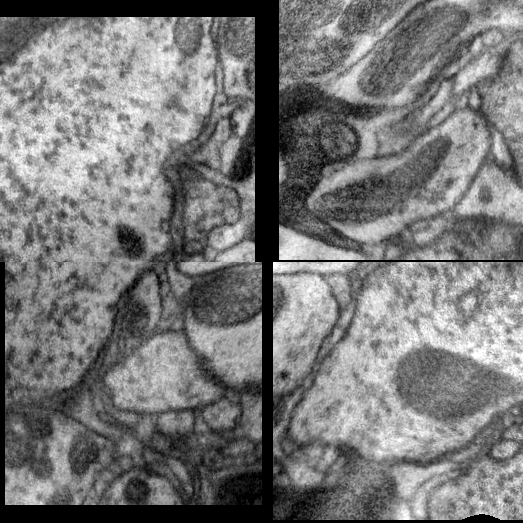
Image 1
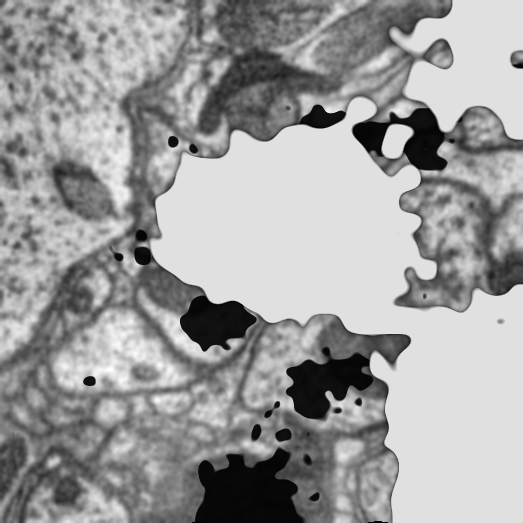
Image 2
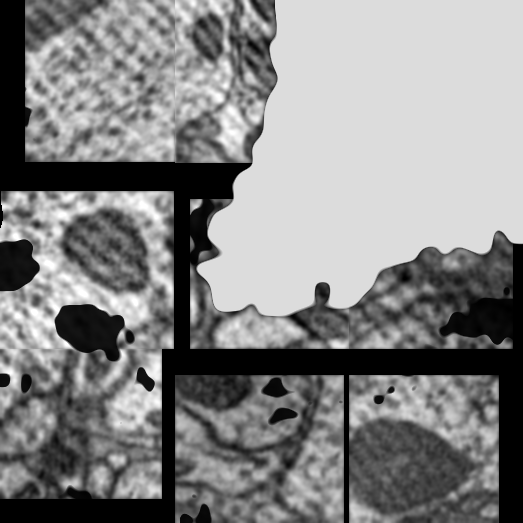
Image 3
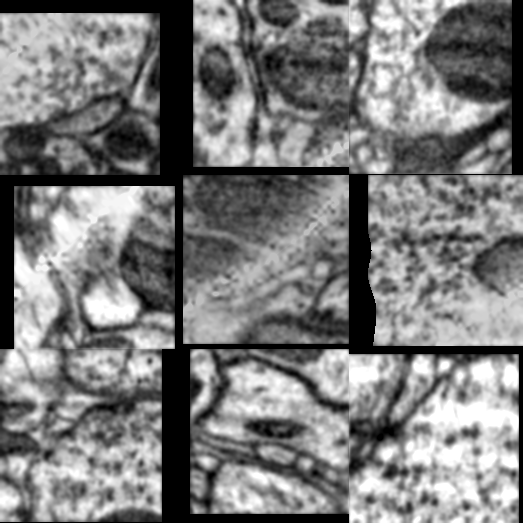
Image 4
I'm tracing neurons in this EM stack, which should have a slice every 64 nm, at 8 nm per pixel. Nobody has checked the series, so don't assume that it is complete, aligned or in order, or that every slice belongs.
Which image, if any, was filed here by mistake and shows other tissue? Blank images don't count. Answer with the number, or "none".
none

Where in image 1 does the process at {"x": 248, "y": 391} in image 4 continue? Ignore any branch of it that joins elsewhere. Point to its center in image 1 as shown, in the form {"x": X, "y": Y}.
{"x": 159, "y": 376}

